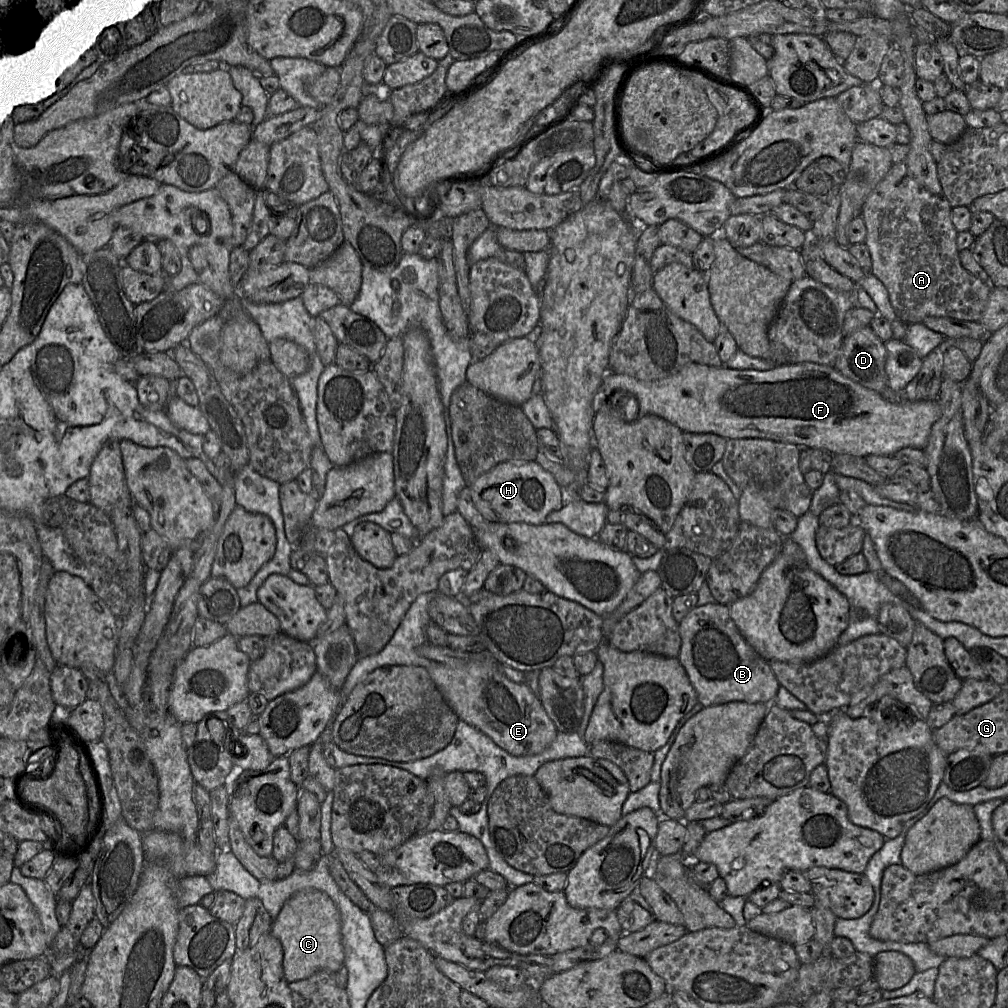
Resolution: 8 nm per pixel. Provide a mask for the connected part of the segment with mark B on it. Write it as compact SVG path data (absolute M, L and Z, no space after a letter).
M710 603L696 606L679 622L681 648L678 660L697 693L698 703L704 707L733 701L772 704L780 688L770 663L762 658L745 640L730 617L729 605Z

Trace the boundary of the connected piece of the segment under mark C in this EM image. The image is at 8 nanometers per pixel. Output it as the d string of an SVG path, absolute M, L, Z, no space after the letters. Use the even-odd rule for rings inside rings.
M306 888L296 892L273 919L270 933L283 947L283 971L288 983L310 977L317 971L336 972L344 965L341 915L323 891Z

